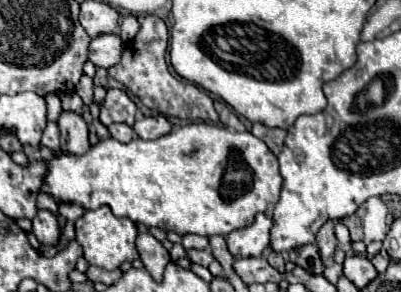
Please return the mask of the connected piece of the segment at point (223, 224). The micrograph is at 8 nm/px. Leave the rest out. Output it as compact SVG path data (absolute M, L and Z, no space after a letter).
M189 123L189 125L179 127L179 129L167 133L167 135L163 135L159 139L153 139L153 141L145 141L145 139L139 139L139 137L135 137L129 143L119 143L119 141L115 141L111 137L101 139L95 145L91 145L89 151L83 153L83 155L73 155L73 153L63 153L63 151L53 153L51 159L45 159L45 167L47 167L47 173L43 175L41 193L51 195L55 201L73 203L73 205L79 205L83 209L97 209L101 205L109 205L111 211L117 217L129 217L135 223L143 223L143 225L149 225L149 227L161 227L163 231L175 231L177 235L187 235L187 233L197 233L197 235L205 235L205 237L229 235L235 229L247 227L247 223L251 223L251 219L259 211L267 213L279 201L279 191L281 191L281 175L279 175L277 157L269 151L269 147L261 139L257 139L253 133L247 133L247 131L239 133L239 131L219 127L219 125L211 125L211 123Z

